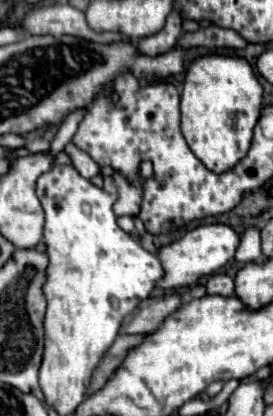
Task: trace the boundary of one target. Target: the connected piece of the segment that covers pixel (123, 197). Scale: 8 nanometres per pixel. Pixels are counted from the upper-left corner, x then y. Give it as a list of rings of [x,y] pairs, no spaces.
[[[116,171],[112,177],[104,177],[102,189],[110,195],[116,195],[116,201],[114,201],[116,217],[122,217],[122,215],[136,217],[140,213],[140,205],[142,205],[142,197],[144,197],[142,183],[134,185],[132,181],[128,181],[128,177],[124,177],[122,173]]]

